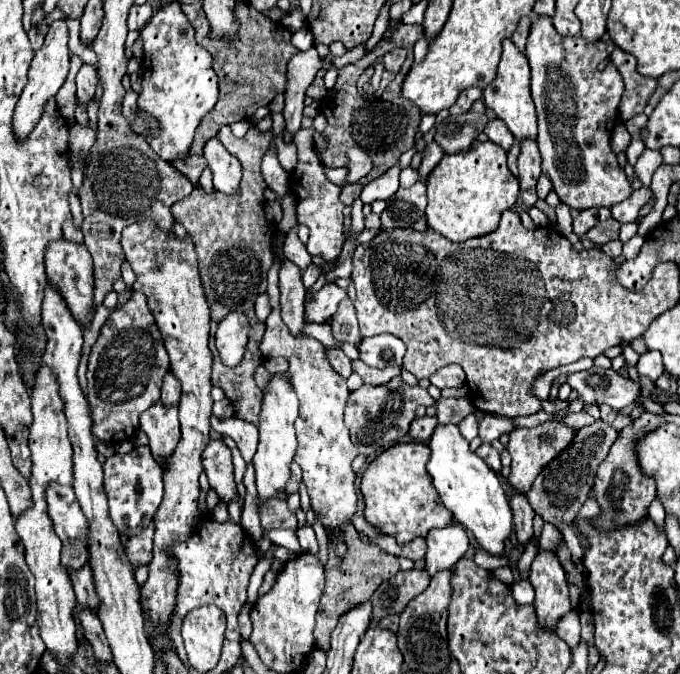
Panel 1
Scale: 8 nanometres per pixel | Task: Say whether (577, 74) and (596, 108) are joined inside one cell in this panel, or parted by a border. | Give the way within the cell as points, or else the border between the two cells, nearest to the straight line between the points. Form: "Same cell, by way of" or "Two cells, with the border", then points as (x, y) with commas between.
Same cell, by way of (582, 99), (590, 101)

